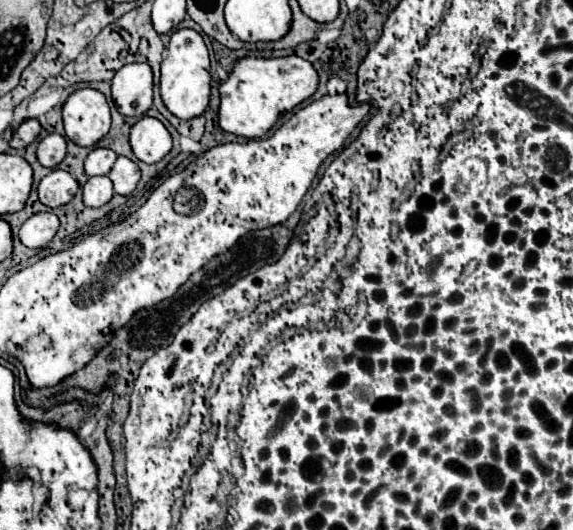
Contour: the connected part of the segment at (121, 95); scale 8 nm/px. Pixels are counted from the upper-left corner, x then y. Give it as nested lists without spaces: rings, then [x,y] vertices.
[[[147,63],[121,67],[111,81],[111,97],[121,115],[141,117],[153,103],[153,73]]]

